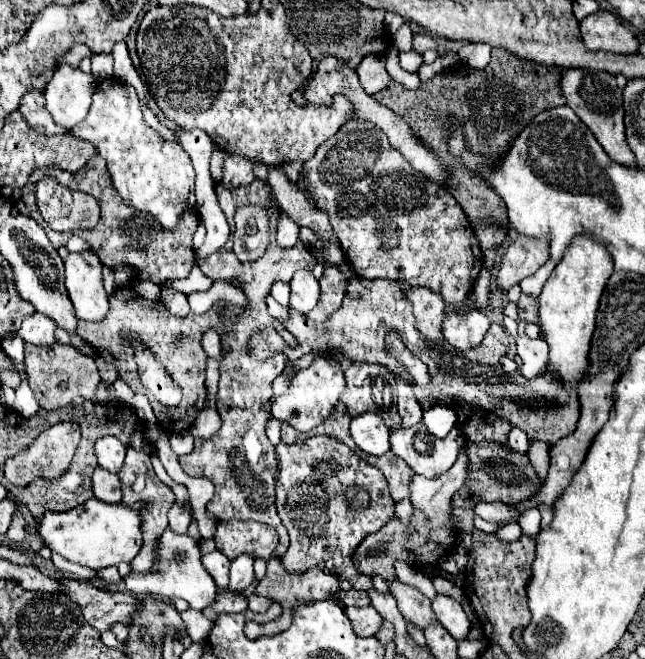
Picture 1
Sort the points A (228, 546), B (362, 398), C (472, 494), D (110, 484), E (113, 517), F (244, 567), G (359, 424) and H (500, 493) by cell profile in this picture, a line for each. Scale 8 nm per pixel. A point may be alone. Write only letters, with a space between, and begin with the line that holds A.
A
B
C H
D
E
F
G

